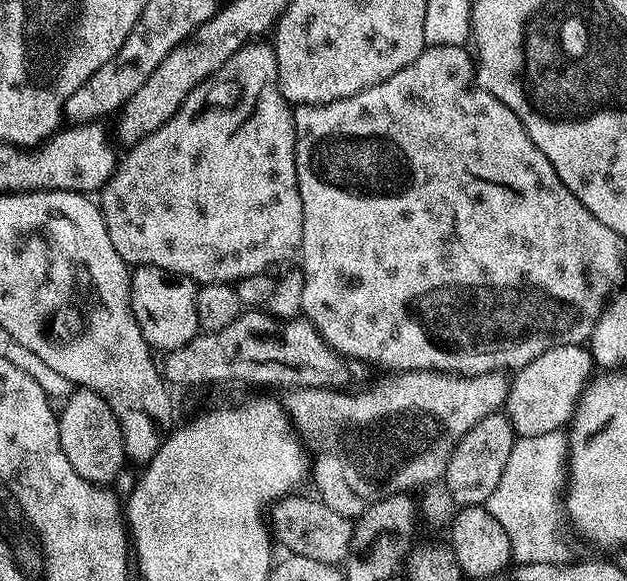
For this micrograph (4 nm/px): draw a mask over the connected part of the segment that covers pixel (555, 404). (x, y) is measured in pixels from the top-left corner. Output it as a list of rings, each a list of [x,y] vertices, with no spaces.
[[[563,344],[559,348],[547,348],[543,356],[535,356],[531,364],[516,371],[512,375],[503,407],[514,435],[517,438],[543,436],[544,433],[568,427],[594,370],[593,356],[584,345]]]

